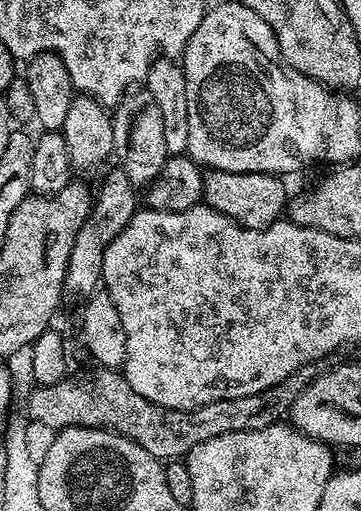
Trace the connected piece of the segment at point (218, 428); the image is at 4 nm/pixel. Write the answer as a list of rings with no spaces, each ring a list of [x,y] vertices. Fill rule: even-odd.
[[[316,362],[301,366],[289,378],[261,390],[261,394],[245,394],[245,398],[225,398],[209,402],[200,408],[173,410],[169,406],[157,406],[149,398],[141,398],[133,386],[123,376],[122,371],[113,368],[94,369],[92,376],[84,380],[66,378],[55,385],[35,386],[27,400],[26,415],[37,423],[44,424],[50,430],[60,428],[105,428],[108,432],[118,432],[137,442],[144,450],[149,450],[153,458],[160,462],[170,462],[186,458],[193,446],[209,442],[209,438],[218,438],[220,434],[237,434],[245,430],[265,430],[265,426],[280,423],[290,413],[293,402],[309,386],[322,376],[325,368]]]

